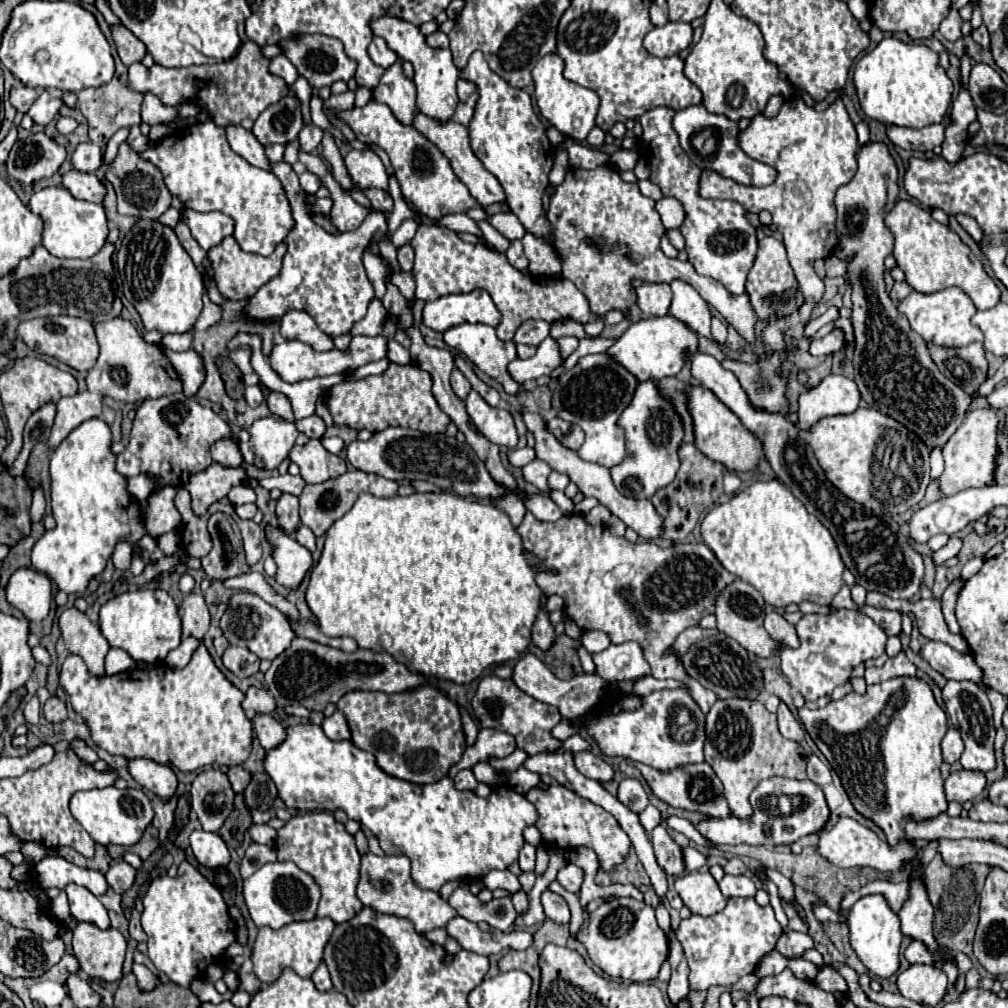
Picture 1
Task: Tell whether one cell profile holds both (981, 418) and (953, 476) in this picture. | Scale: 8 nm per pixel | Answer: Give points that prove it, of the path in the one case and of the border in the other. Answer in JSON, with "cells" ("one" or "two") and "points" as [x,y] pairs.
{"cells":"one","points":[[968,447]]}

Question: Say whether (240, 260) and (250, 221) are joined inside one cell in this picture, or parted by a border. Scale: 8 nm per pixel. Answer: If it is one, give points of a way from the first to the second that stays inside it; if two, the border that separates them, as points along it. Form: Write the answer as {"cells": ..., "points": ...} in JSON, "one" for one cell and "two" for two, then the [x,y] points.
{"cells":"two","points":[[233,235],[236,241],[238,241],[238,245],[244,251],[263,256],[271,255],[278,243],[286,241]]}

